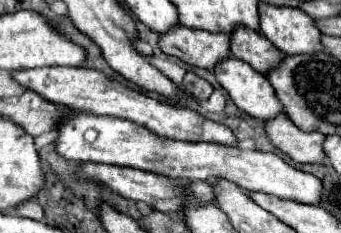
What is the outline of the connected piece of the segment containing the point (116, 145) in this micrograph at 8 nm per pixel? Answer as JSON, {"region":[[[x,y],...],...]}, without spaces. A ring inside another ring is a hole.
{"region":[[[73,112],[59,126],[57,152],[63,158],[75,162],[127,166],[169,178],[189,178],[189,180],[223,178],[251,192],[265,192],[277,198],[295,200],[303,204],[317,204],[321,200],[321,190],[323,190],[319,178],[289,166],[277,154],[271,152],[243,150],[237,146],[219,146],[215,142],[175,142],[151,134],[151,130],[147,130],[145,126],[135,126],[135,122],[127,122],[111,116],[95,116],[87,112]]]}

